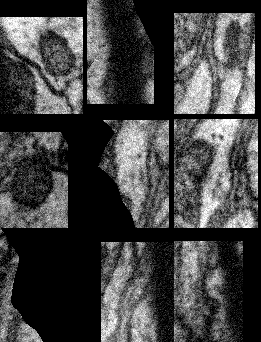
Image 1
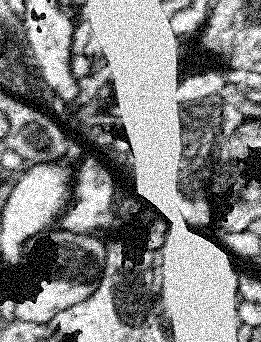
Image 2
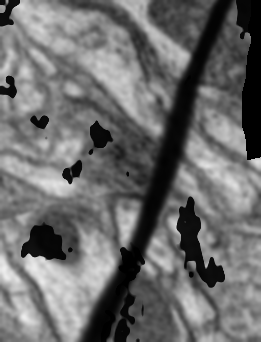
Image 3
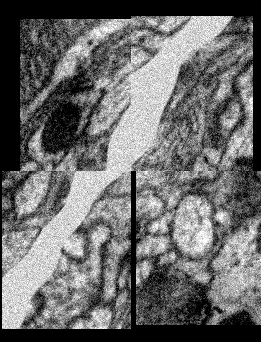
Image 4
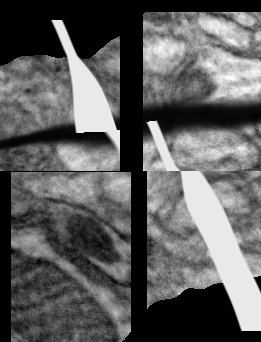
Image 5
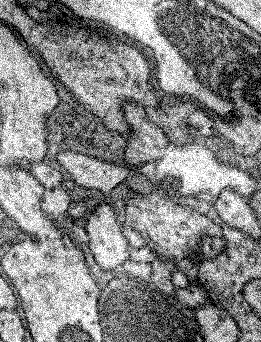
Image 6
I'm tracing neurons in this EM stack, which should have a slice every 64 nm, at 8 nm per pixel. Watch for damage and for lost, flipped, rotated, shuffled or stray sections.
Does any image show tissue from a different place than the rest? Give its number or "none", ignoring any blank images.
2

